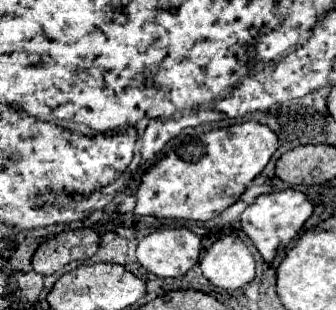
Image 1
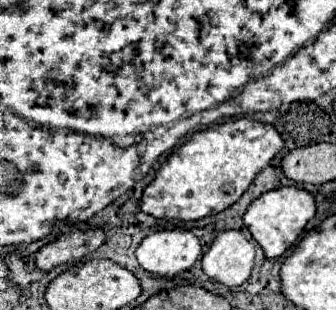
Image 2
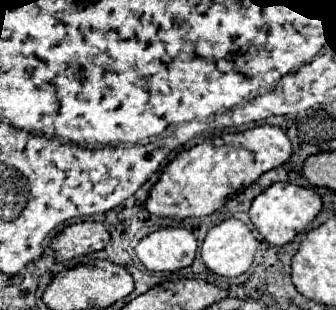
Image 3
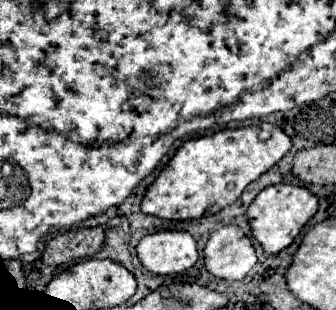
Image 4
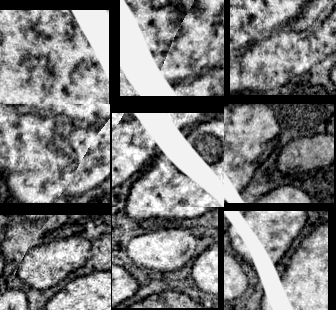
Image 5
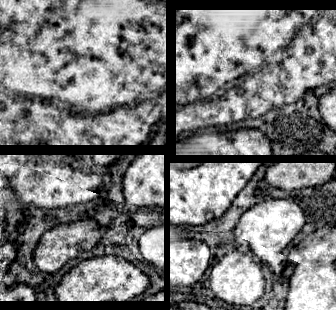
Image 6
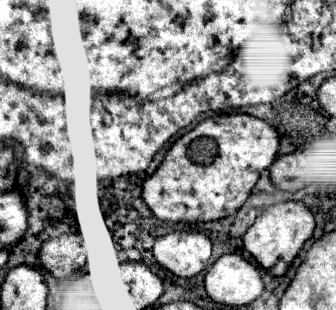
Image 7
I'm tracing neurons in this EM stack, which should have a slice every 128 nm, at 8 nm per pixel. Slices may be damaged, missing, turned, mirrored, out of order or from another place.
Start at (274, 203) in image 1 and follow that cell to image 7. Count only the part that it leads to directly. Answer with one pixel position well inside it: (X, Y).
(278, 235)

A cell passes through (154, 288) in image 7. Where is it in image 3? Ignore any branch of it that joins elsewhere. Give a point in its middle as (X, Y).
(98, 286)

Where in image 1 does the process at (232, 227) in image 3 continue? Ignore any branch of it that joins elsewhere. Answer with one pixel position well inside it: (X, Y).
(228, 264)

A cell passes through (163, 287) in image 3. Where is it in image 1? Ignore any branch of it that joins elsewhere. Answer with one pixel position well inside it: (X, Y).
(175, 309)

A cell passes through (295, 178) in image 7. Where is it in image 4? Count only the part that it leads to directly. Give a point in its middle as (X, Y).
(319, 165)

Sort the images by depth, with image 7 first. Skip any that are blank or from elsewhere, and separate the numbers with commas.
7, 5, 6, 1, 2, 4, 3

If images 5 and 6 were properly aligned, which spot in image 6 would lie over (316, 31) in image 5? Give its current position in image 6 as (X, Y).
(295, 60)

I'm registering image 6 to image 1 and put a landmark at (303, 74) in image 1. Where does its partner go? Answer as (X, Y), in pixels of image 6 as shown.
(304, 81)

